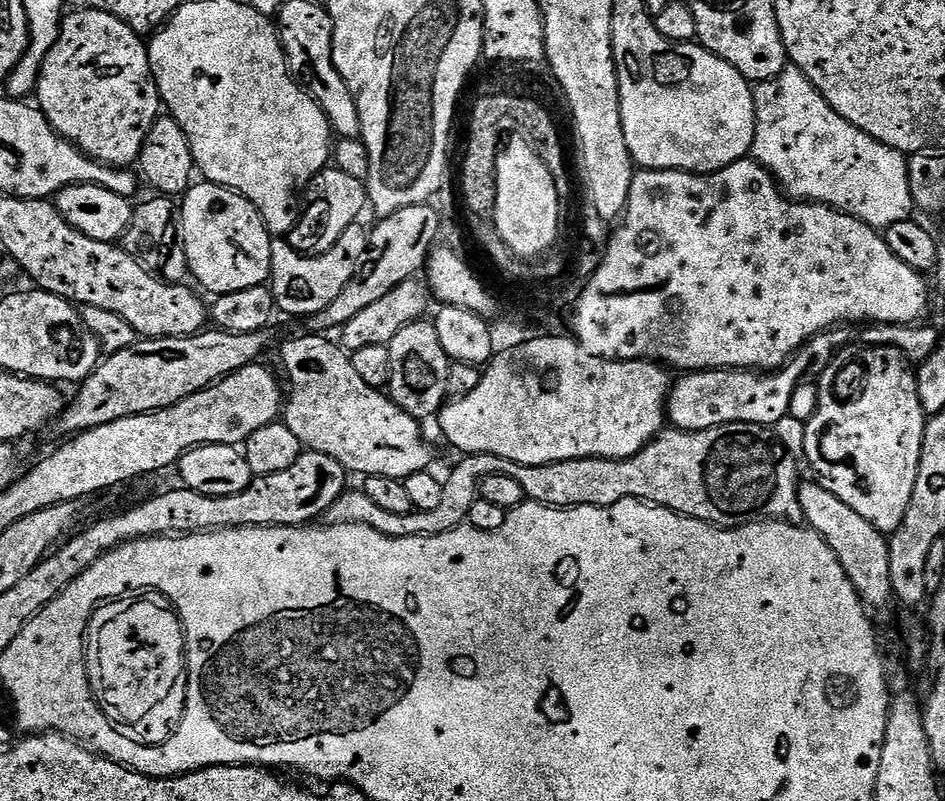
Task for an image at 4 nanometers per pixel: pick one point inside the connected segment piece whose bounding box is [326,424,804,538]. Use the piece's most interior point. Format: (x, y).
(735, 474)

